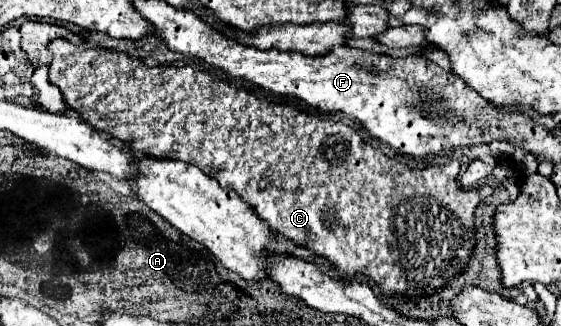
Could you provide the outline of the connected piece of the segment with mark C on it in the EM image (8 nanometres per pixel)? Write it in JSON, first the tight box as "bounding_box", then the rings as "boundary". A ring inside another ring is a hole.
{"bounding_box":[50,39,492,297],"boundary":[[[56,39],[50,43],[50,53],[54,55],[52,63],[50,63],[50,83],[56,85],[68,107],[72,107],[74,111],[80,113],[80,117],[92,125],[98,131],[108,133],[110,137],[122,141],[124,145],[128,145],[132,151],[142,151],[148,157],[154,159],[178,159],[178,161],[186,161],[196,165],[200,171],[204,171],[208,177],[216,179],[220,185],[228,185],[232,187],[238,195],[242,195],[242,199],[246,199],[250,205],[256,207],[258,215],[278,233],[282,233],[284,237],[296,241],[298,245],[316,251],[318,255],[326,257],[336,271],[340,273],[342,279],[352,277],[352,275],[368,275],[370,279],[374,279],[380,287],[384,297],[390,295],[390,291],[402,291],[402,295],[426,295],[426,291],[438,291],[438,287],[446,287],[446,283],[450,279],[454,279],[458,275],[458,271],[470,261],[472,257],[472,249],[474,249],[474,207],[492,195],[492,187],[484,185],[480,189],[462,189],[456,181],[458,171],[460,171],[460,163],[458,161],[450,161],[448,165],[430,165],[426,169],[404,169],[404,167],[394,167],[392,159],[388,159],[382,151],[370,147],[368,143],[364,143],[360,139],[360,135],[350,129],[348,125],[342,123],[332,123],[332,121],[322,121],[314,115],[306,115],[290,105],[284,103],[272,103],[272,101],[262,101],[256,99],[254,95],[250,95],[244,89],[236,89],[234,85],[214,79],[210,73],[194,69],[190,65],[186,67],[134,67],[132,61],[126,57],[124,61],[120,59],[120,55],[110,53],[106,49],[96,49],[96,47],[82,47],[82,45],[72,45],[66,39]]]}

